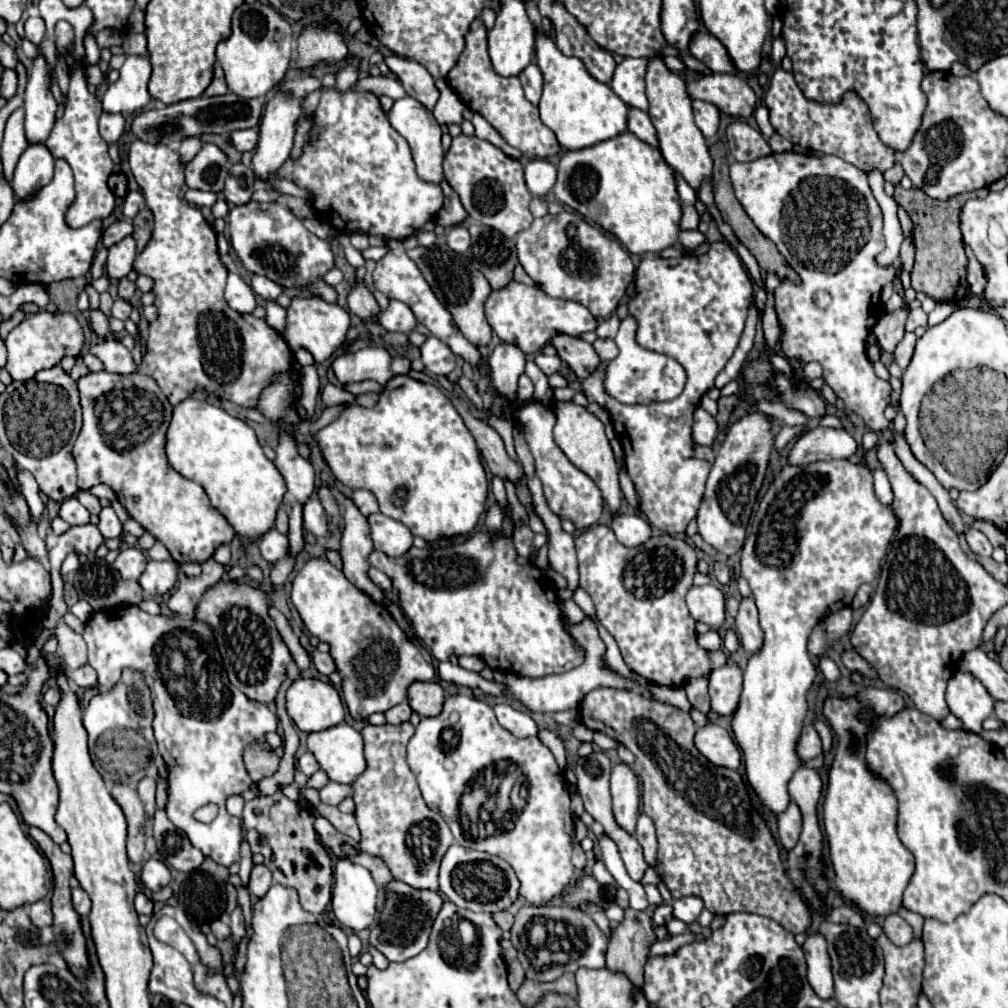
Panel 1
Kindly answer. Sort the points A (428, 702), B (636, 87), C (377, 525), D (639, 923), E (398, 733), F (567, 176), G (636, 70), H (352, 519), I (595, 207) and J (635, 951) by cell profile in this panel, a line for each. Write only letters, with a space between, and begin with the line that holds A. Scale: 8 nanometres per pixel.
A
B G
C
D J
E
F I
H

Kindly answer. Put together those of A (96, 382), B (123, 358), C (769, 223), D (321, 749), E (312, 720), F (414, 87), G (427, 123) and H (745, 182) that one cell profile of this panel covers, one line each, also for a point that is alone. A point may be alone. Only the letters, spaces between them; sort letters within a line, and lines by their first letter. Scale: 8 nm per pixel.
A
B
C H
D
E
F
G

